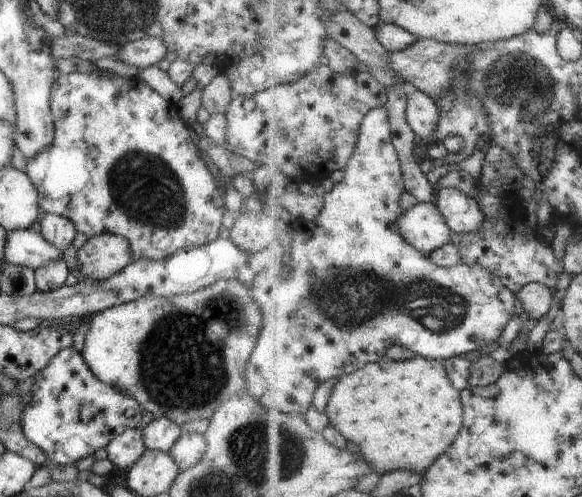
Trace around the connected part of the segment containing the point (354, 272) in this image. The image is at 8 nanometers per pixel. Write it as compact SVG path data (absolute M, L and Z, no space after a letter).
M386 107L370 110L362 120L358 148L347 165L346 177L340 183L334 184L333 188L323 196L326 202L323 212L315 220L288 220L286 259L280 262L265 262L262 271L258 272L249 284L254 294L253 300L259 305L261 311L261 324L257 344L255 344L255 348L251 349L249 362L247 362L247 366L244 366L244 381L246 391L267 410L280 410L304 417L307 410L314 407L311 402L315 402L315 390L319 390L319 386L323 386L323 382L331 382L331 378L341 378L343 375L357 372L369 363L377 362L386 356L387 349L392 344L406 346L416 356L436 361L461 357L467 352L473 352L473 350L489 346L491 342L497 342L499 336L503 334L503 330L507 328L507 324L511 322L511 318L515 317L517 295L497 275L491 274L491 271L484 269L481 265L469 266L467 263L459 263L454 267L439 266L430 259L429 255L411 246L411 243L408 243L399 232L398 218L405 211L401 198L402 194L407 192L401 157L394 145Z

